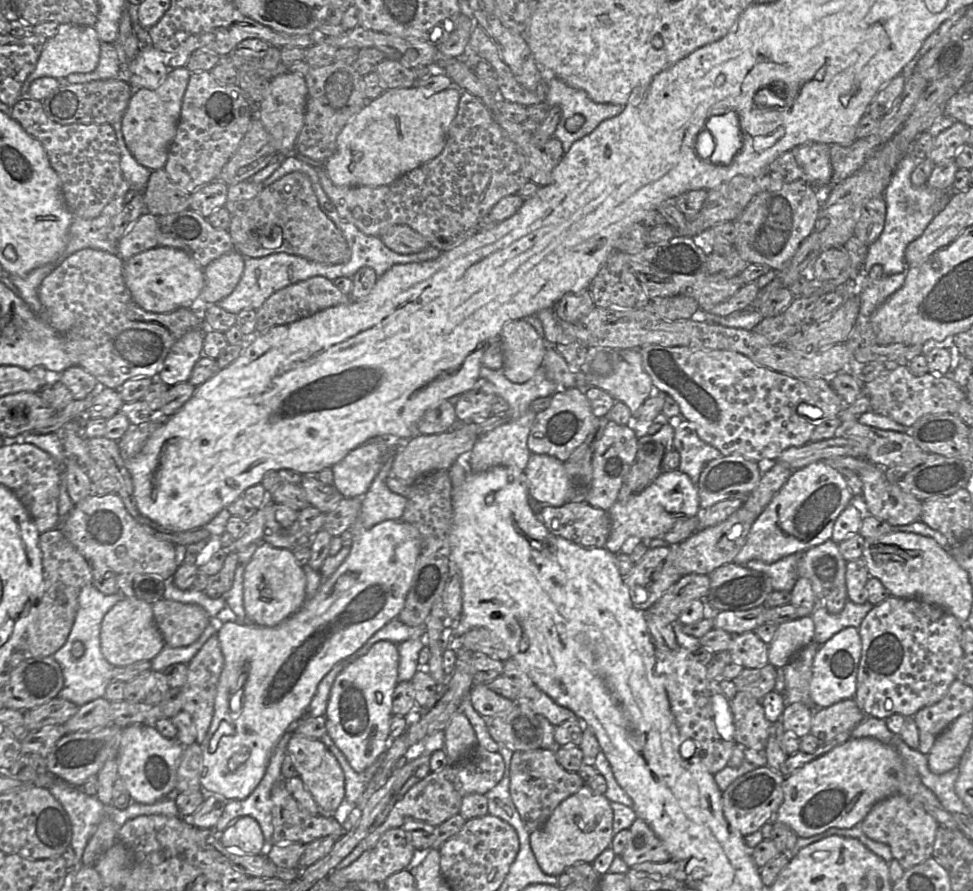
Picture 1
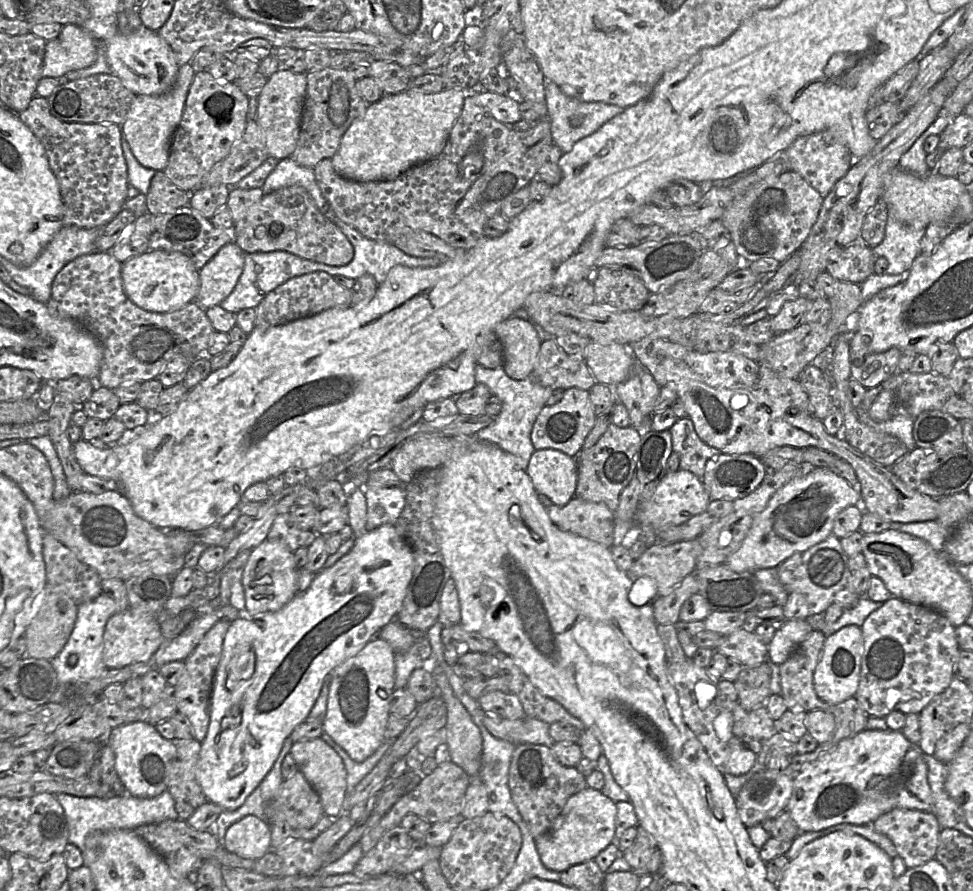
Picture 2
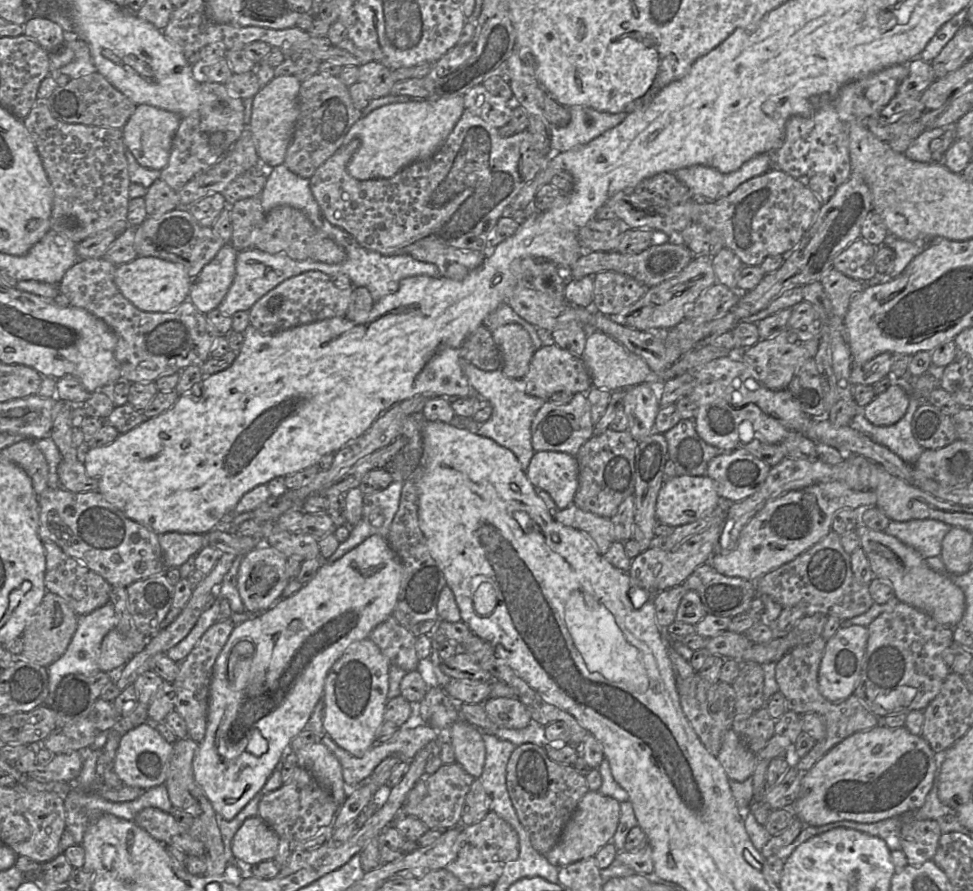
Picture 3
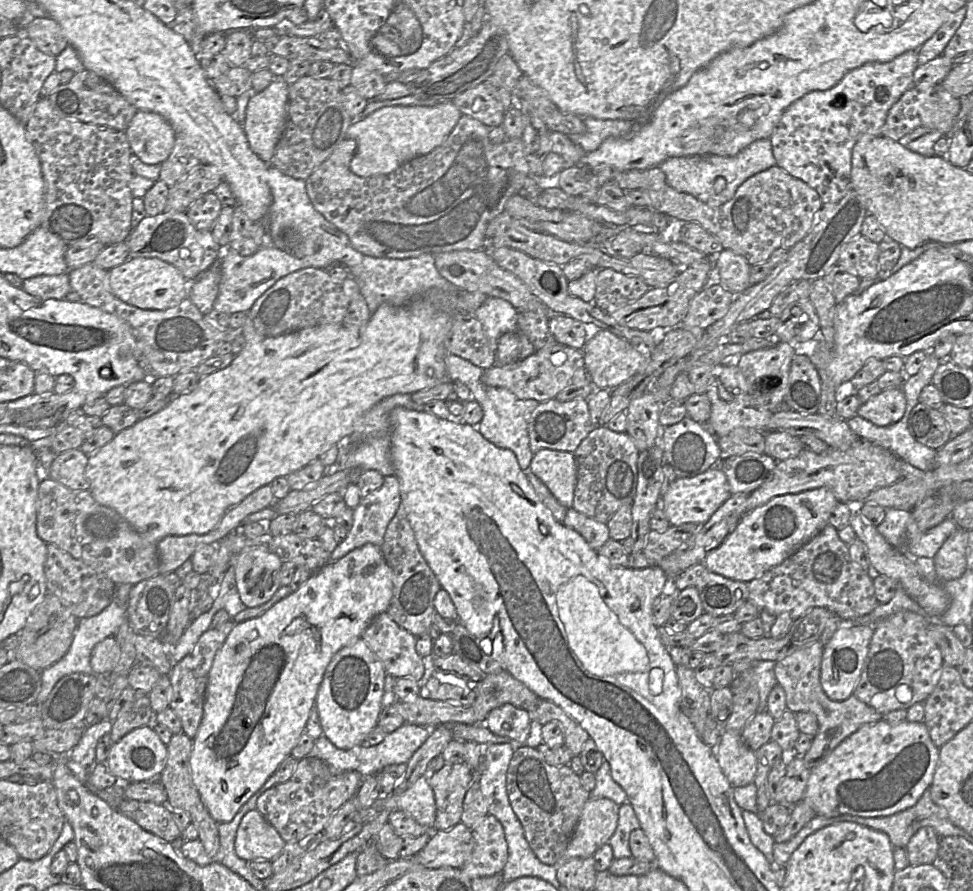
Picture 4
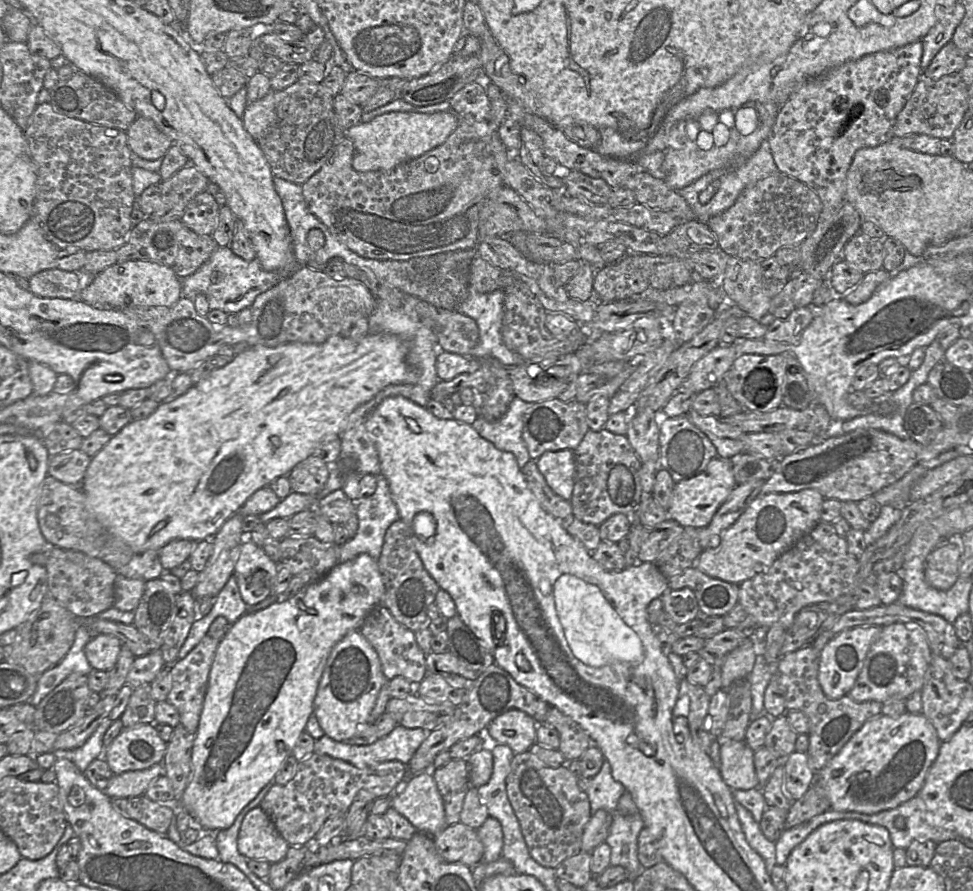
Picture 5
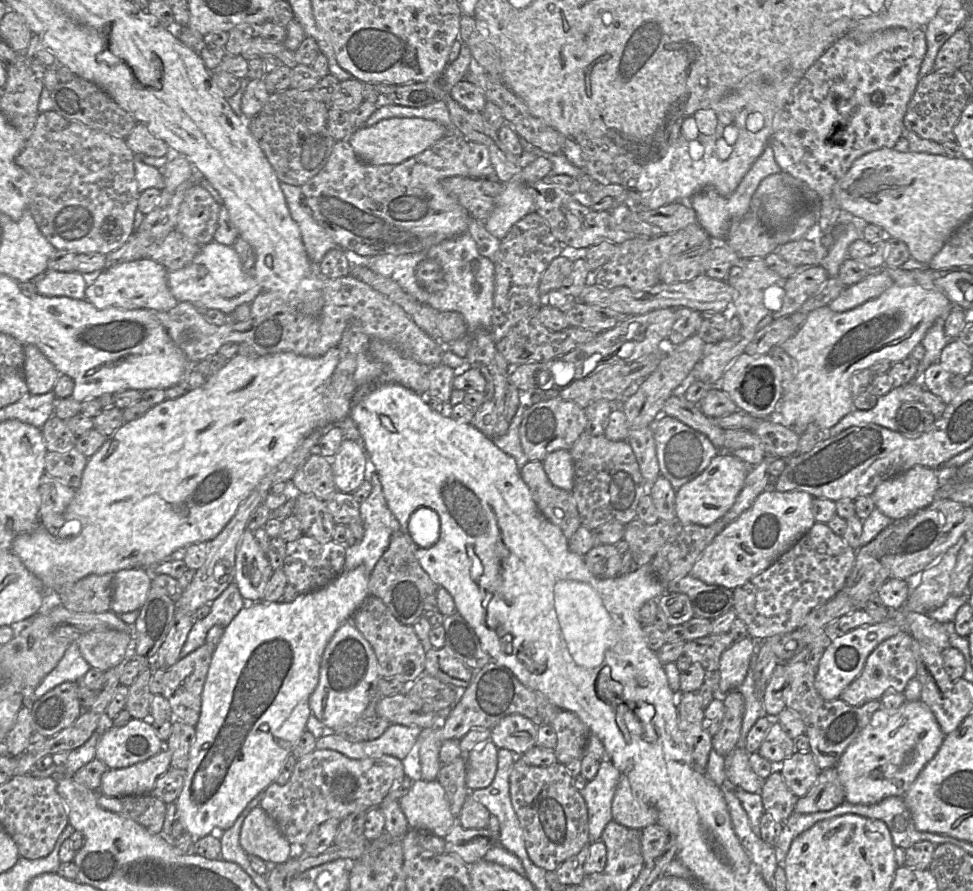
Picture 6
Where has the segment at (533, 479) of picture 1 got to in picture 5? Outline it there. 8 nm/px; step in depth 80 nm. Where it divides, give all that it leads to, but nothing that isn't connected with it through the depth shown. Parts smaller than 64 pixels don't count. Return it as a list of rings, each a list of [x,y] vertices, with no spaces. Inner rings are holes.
[[[546,451],[536,460],[536,464],[552,491],[564,500],[570,501],[575,485],[573,451]]]

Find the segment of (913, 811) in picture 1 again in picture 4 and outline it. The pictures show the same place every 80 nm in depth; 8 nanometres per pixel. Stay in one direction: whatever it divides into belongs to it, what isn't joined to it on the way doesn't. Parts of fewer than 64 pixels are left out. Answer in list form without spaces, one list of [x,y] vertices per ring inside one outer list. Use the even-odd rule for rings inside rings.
[[[932,827],[920,828],[905,847],[910,866],[932,864],[939,849],[940,837]]]

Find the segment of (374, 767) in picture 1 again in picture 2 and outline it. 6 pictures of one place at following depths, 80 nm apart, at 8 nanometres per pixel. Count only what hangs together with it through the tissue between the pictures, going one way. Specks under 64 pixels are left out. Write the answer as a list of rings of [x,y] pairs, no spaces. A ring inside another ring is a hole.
[[[323,732],[321,739],[324,740],[341,757],[344,763],[347,773],[347,794],[353,792],[355,786],[358,785],[364,777],[373,770],[393,743],[393,741],[384,741],[366,760],[363,762],[356,762],[329,735]]]

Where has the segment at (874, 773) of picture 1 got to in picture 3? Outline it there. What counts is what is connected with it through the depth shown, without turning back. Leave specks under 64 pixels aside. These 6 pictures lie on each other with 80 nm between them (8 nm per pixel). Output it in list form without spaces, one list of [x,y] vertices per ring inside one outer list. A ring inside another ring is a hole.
[[[883,723],[861,732],[856,732],[847,737],[821,758],[810,770],[808,770],[801,779],[801,787],[797,799],[791,806],[794,817],[799,818],[805,826],[823,826],[840,821],[853,821],[857,823],[876,823],[892,817],[901,817],[910,814],[922,807],[926,797],[931,790],[934,779],[938,777],[939,759],[927,741],[921,735],[911,734],[906,727],[888,728]]]

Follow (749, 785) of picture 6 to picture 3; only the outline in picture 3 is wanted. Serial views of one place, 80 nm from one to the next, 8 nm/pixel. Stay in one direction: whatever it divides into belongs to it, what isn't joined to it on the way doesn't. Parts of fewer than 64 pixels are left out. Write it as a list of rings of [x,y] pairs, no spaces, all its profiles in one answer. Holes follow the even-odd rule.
[[[731,728],[727,730],[717,756],[729,779],[743,782],[750,778],[756,768],[756,756]]]

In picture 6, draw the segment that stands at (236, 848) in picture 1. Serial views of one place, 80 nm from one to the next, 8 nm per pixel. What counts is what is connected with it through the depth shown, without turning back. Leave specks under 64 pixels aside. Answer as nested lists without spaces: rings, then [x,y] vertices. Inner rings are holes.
[[[259,806],[244,819],[239,843],[247,855],[261,858],[270,867],[283,864],[294,852],[275,821]]]

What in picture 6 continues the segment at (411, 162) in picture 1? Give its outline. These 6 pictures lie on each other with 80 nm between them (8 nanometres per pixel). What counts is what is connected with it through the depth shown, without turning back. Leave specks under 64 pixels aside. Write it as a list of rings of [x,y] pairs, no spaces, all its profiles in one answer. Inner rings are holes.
[[[389,118],[370,127],[354,131],[348,142],[358,159],[370,165],[400,164],[423,152],[447,135],[444,126],[433,120],[422,118]]]

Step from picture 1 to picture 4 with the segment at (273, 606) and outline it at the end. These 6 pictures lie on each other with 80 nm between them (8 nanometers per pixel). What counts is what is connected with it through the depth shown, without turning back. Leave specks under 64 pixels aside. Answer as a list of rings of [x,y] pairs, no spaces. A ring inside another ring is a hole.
[[[245,548],[233,559],[241,601],[247,608],[268,602],[281,587],[283,561],[272,550]]]

